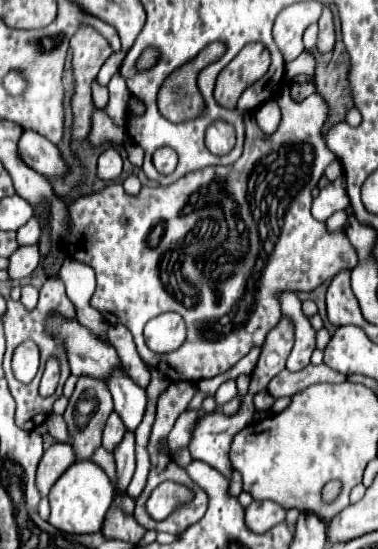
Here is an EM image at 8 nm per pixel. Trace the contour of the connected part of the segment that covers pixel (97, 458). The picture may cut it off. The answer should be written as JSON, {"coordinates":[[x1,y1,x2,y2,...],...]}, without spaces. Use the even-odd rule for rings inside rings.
{"coordinates":[[101,447,97,453,93,453,91,457,97,465,101,465,105,469,105,473,111,477,111,483,115,485,117,489,117,467,115,467,115,459,113,459,113,453,109,453,105,447]]}

